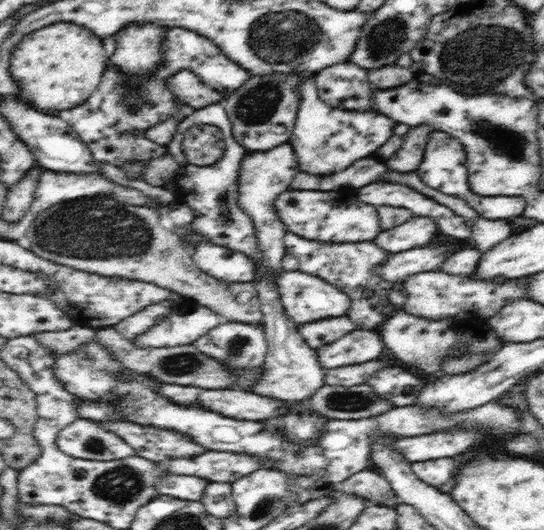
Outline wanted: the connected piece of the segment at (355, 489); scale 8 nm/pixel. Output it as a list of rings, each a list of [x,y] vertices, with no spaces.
[[[371,467],[349,477],[342,483],[333,484],[333,489],[337,492],[361,496],[367,502],[373,502],[375,506],[385,506],[396,510],[400,505],[389,482]]]

